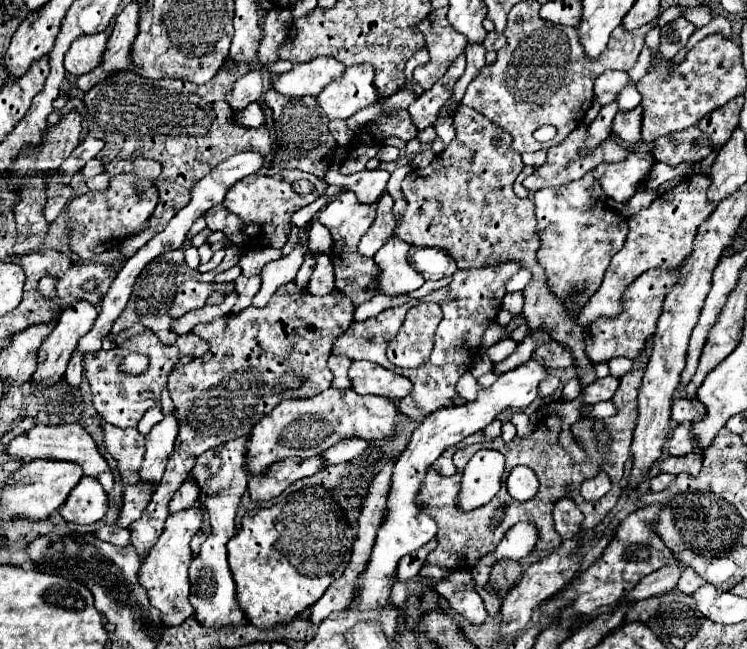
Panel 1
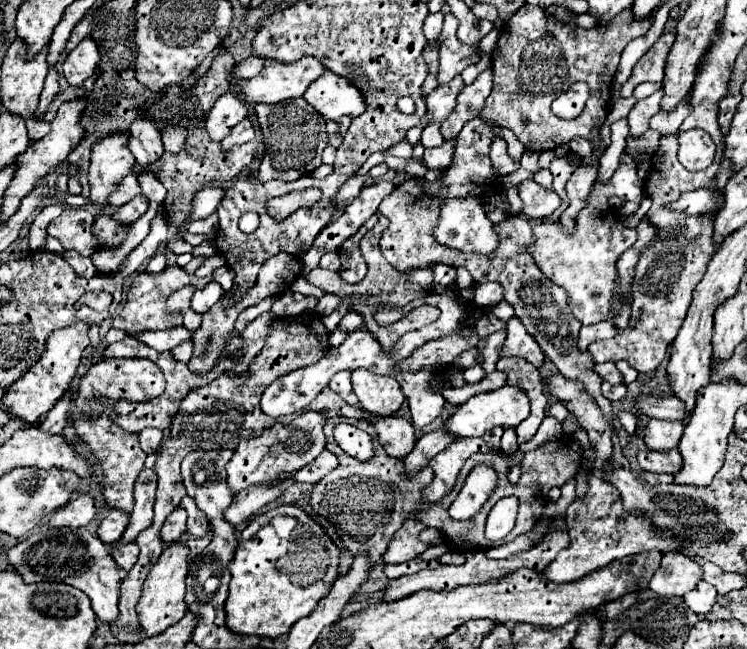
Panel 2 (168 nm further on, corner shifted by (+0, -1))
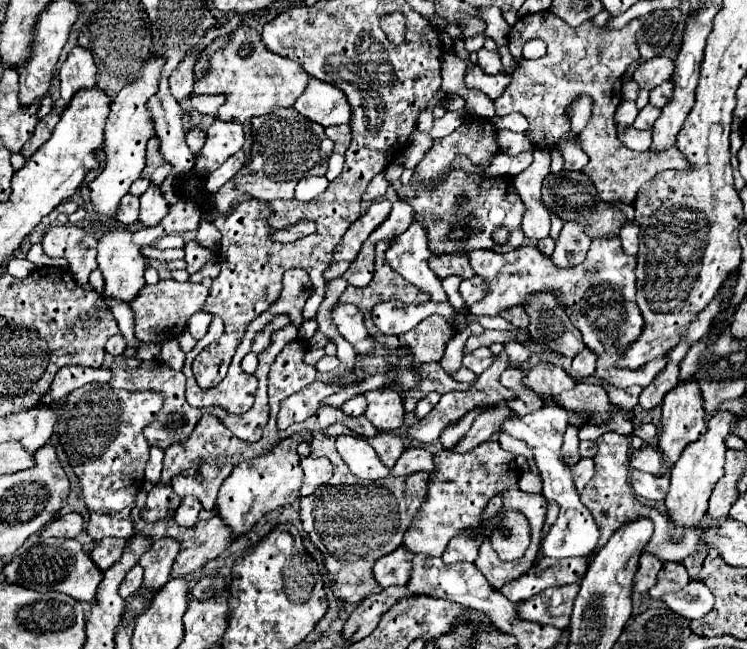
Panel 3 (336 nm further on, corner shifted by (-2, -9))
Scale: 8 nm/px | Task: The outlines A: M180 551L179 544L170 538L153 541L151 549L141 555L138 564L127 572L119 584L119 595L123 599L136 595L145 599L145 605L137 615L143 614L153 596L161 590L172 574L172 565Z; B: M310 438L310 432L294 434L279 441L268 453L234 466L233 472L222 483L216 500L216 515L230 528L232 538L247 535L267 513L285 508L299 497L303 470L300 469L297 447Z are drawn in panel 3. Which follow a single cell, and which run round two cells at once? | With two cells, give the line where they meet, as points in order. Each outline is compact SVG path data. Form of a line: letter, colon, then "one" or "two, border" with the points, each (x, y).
A: two, border (137, 564), (140, 566), (143, 575), (135, 594)
B: one

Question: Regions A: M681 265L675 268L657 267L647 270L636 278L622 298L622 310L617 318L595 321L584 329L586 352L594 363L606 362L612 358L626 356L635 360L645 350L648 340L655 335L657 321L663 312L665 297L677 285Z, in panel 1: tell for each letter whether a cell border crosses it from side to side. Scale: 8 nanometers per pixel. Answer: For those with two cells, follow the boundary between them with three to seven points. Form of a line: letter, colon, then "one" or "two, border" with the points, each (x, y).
A: one

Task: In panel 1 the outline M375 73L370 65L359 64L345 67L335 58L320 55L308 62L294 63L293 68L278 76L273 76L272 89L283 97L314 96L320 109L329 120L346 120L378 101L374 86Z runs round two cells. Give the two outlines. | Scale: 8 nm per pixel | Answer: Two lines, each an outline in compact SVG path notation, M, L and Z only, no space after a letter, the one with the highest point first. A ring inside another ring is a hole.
M320 55L308 62L294 63L291 70L273 76L272 89L283 97L316 97L327 83L341 78L345 68L335 58Z
M370 65L346 67L341 78L327 83L315 97L329 120L346 120L378 101L374 86L375 73Z

